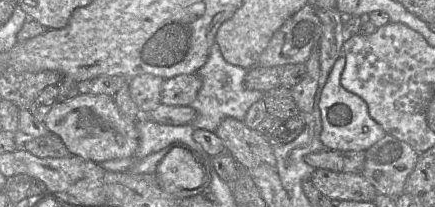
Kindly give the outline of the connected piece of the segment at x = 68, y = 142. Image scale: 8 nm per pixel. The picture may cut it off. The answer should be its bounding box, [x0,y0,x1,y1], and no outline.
[45,94,139,163]

